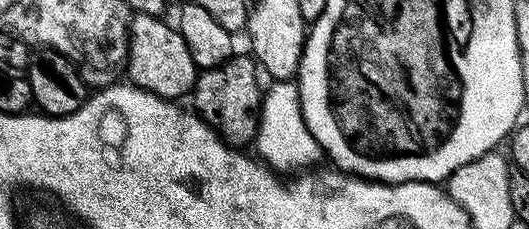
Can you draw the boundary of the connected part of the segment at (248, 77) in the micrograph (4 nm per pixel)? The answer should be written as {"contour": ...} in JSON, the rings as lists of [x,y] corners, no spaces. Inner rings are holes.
{"contour":[[[232,54],[221,66],[200,71],[195,80],[193,108],[199,119],[204,120],[226,144],[242,149],[244,146],[254,145],[265,88],[263,84],[259,85],[261,72],[256,61],[250,55],[239,55]]]}

